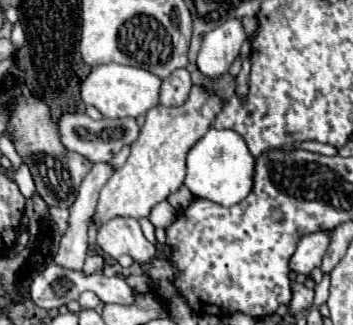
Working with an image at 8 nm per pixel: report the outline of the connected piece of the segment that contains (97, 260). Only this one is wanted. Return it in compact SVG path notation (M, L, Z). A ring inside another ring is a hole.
M89 252L89 256L85 258L85 266L83 266L83 270L85 270L87 274L93 274L95 270L101 270L103 266L105 266L103 256L97 254L97 252Z

